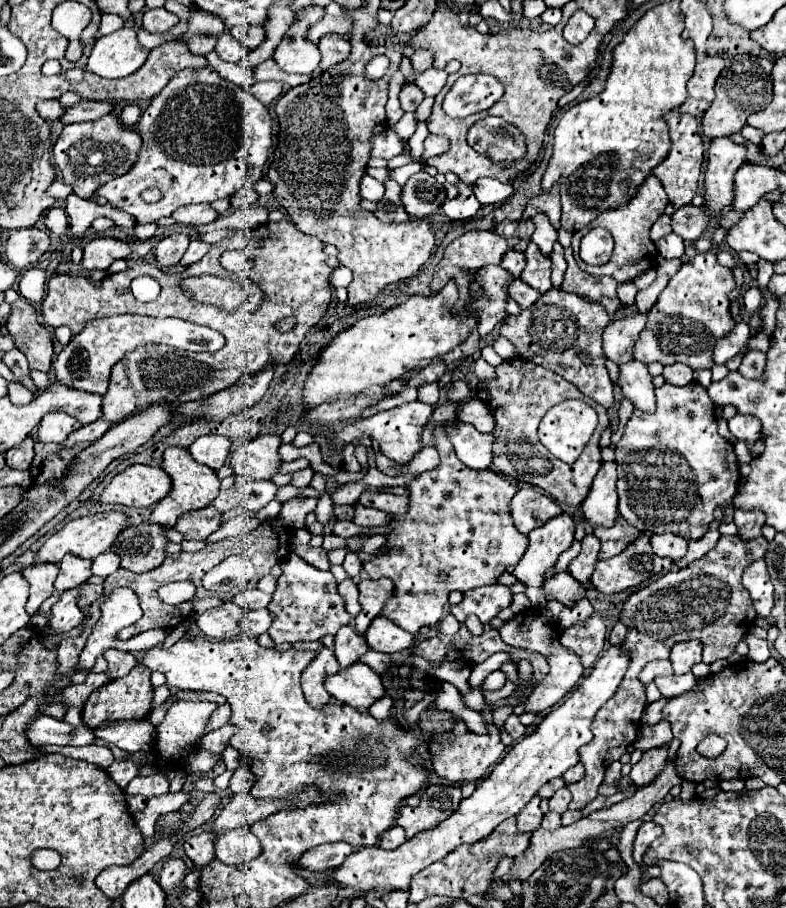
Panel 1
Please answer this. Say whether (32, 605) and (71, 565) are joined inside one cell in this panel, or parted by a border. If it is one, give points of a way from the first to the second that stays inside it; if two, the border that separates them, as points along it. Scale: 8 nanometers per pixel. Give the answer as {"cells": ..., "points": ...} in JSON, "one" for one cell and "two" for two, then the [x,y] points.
{"cells":"two","points":[[55,589],[54,582],[57,578],[57,575],[59,574],[58,565]]}

